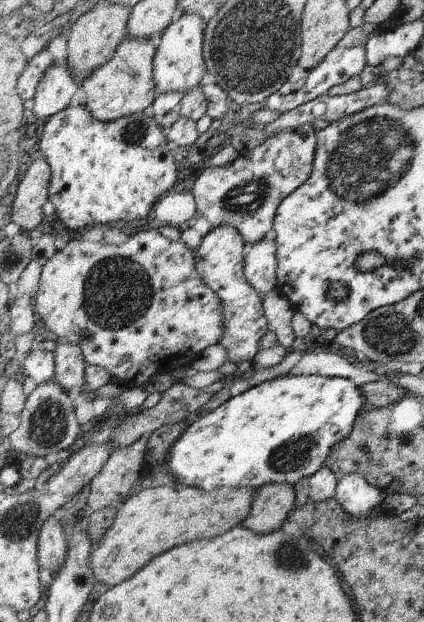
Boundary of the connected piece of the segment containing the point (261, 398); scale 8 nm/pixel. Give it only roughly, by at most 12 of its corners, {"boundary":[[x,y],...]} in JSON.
{"boundary":[[283,375],[189,422],[163,465],[205,490],[295,485],[367,399]]}

